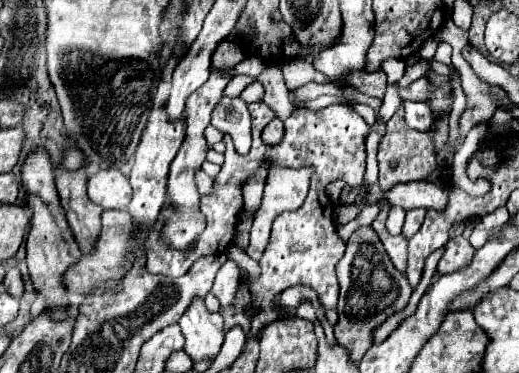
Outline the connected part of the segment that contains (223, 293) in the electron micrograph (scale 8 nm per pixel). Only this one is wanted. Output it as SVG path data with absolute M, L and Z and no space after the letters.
M227 260L219 268L211 292L219 298L221 306L229 306L233 302L233 296L235 296L237 284L239 284L239 274L241 274L241 268L233 260Z

